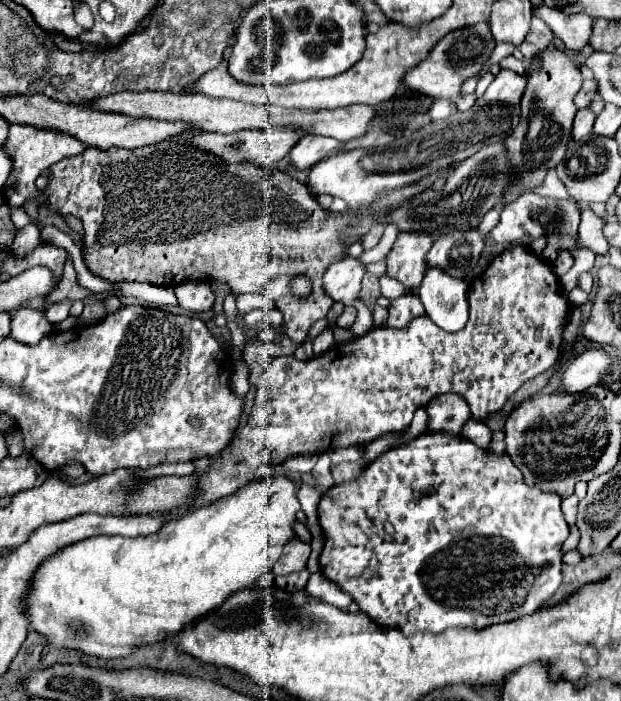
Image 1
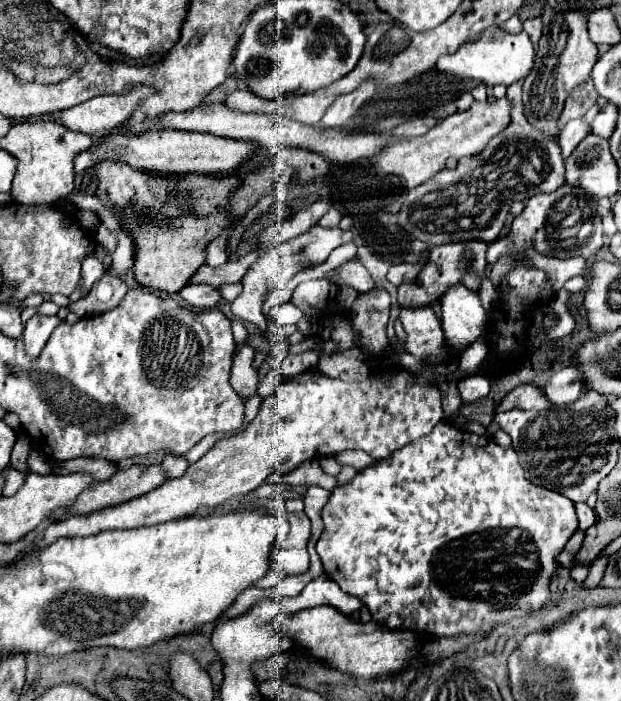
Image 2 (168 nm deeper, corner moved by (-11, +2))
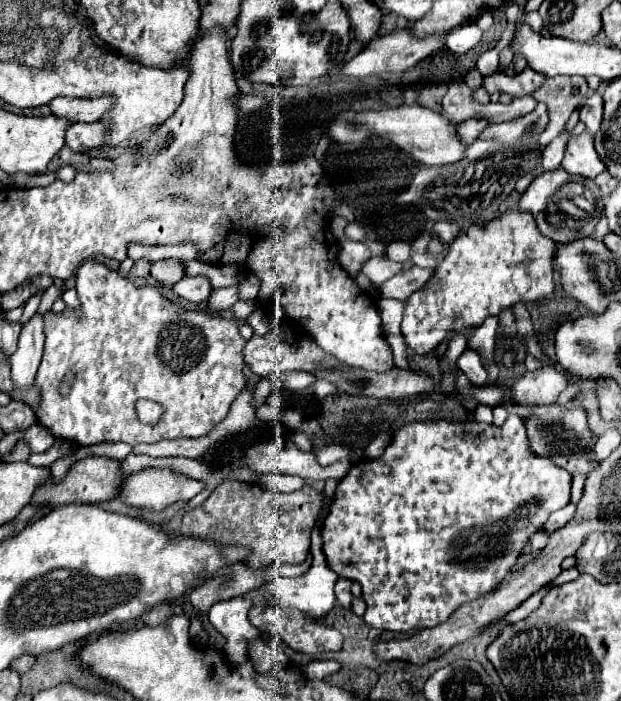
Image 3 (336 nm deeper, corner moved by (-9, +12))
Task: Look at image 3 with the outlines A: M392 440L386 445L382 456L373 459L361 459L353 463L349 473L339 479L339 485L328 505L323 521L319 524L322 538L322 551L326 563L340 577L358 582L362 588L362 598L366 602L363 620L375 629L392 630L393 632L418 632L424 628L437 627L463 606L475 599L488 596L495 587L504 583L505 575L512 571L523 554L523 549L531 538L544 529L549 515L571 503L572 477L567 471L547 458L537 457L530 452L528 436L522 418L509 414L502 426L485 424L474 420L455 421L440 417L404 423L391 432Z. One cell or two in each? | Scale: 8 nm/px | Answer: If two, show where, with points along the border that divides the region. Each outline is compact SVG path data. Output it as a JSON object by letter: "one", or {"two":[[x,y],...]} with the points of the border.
{"A":"one"}

